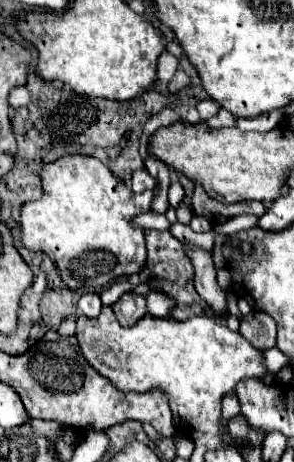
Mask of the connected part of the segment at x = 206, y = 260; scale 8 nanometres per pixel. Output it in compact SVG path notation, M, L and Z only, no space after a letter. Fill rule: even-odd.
M186 247L186 255L192 259L192 265L196 269L194 287L196 287L198 295L210 305L210 309L214 309L214 315L226 317L228 315L226 291L220 289L220 285L216 283L216 267L212 261L212 253Z

